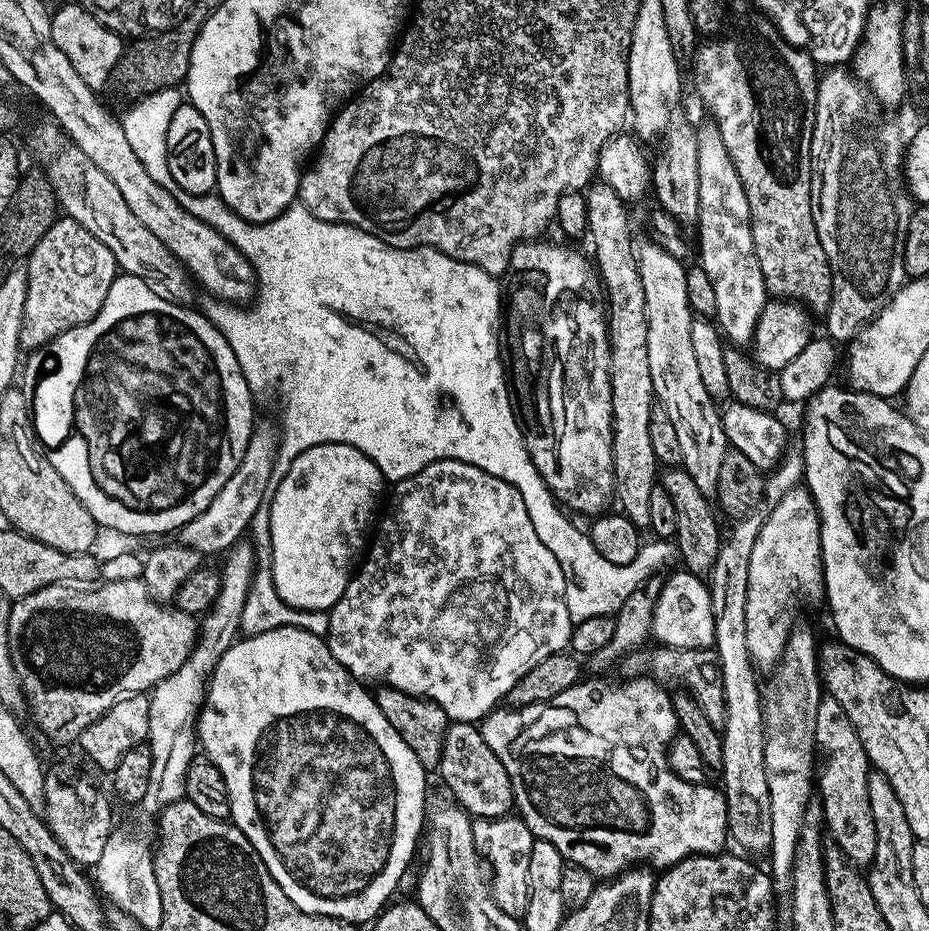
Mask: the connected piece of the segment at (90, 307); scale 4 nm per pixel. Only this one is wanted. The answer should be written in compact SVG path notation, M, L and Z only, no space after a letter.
M57 218L34 250L26 257L28 281L26 282L26 310L22 314L22 334L20 347L24 350L35 350L49 344L55 336L61 336L66 330L77 328L80 324L89 324L102 310L110 286L118 279L118 265L114 254L90 234L78 222L69 218Z

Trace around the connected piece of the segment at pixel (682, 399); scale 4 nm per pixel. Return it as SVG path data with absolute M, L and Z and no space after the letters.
M649 238L641 244L639 241L635 250L642 294L646 294L646 358L650 362L655 399L674 421L682 450L682 467L694 478L698 490L712 498L718 486L722 458L726 458L730 445L721 409L716 409L717 401L702 386L702 374L698 374L698 361L694 359L694 346L690 342L694 313L686 294L686 268L655 239Z

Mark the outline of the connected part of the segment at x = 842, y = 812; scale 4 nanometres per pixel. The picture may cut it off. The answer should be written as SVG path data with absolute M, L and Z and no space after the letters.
M821 695L818 702L818 718L814 721L816 731L816 748L824 755L824 769L818 772L818 790L820 786L819 803L822 805L822 820L826 825L826 832L830 835L831 843L844 851L844 855L857 866L871 865L872 855L876 849L876 827L874 814L870 810L870 794L868 793L868 773L870 765L868 755L856 733L854 722L842 710L841 704L830 695Z

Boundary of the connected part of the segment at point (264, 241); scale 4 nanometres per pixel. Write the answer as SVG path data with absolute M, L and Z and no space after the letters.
M209 194L207 196L189 196L185 195L183 197L182 203L185 208L188 209L189 212L195 214L197 218L200 220L205 220L208 225L211 226L214 230L218 230L221 232L223 236L227 238L228 241L233 244L239 252L241 252L246 259L250 262L250 266L256 272L256 283L258 285L256 289L256 295L254 299L251 301L250 306L237 306L232 302L221 302L215 298L209 299L207 302L208 308L206 307L206 315L208 317L208 321L211 322L212 325L216 329L219 330L221 334L226 338L226 342L230 342L230 350L234 350L234 354L238 358L238 366L242 366L242 374L246 378L246 382L248 383L248 388L254 394L260 394L260 392L272 392L277 388L280 391L280 404L284 409L280 412L280 420L278 419L278 431L280 434L280 448L276 451L276 465L274 466L274 470L272 471L273 481L279 482L284 475L286 474L286 470L290 470L290 466L294 462L294 458L298 458L298 454L302 454L306 450L310 450L310 446L318 446L319 444L349 444L350 446L354 446L358 450L362 450L362 454L366 454L366 458L370 458L374 463L378 466L378 470L385 478L385 481L395 482L397 480L405 480L406 478L410 478L414 474L418 474L418 470L422 470L426 467L427 464L433 464L434 462L438 462L439 460L461 460L462 462L466 462L467 464L473 464L474 466L478 466L482 470L486 470L490 474L494 474L495 476L501 476L503 480L506 482L510 482L510 486L514 486L518 491L522 494L522 498L526 502L526 514L530 514L530 522L534 522L534 531L538 533L538 538L542 538L542 542L546 546L546 550L550 550L550 554L554 554L554 558L558 558L558 566L562 566L562 574L564 575L564 581L566 582L566 594L564 595L564 601L566 602L566 610L570 610L570 618L572 619L573 624L577 624L578 622L584 621L586 618L598 618L599 616L611 616L620 611L620 607L626 602L626 598L630 598L630 594L634 594L638 591L638 589L647 581L649 578L655 577L657 575L656 571L659 570L660 567L663 566L664 563L668 560L668 548L669 546L663 539L653 539L653 544L648 544L648 542L641 543L640 549L638 550L638 558L634 558L634 562L630 562L629 564L615 564L614 562L606 562L606 558L602 558L602 554L598 554L598 550L594 546L594 542L592 541L591 535L587 531L584 532L579 528L576 524L571 524L568 521L569 513L567 511L562 510L561 505L558 503L555 496L552 495L552 492L548 488L548 483L544 481L542 478L542 474L538 474L538 470L534 466L534 462L530 458L530 454L528 453L528 447L524 445L523 439L516 438L516 440L468 440L472 436L472 431L476 432L504 432L508 427L511 426L512 423L517 423L518 420L518 412L514 407L513 397L510 395L510 380L506 375L506 364L500 361L500 340L502 344L502 288L498 283L497 277L491 276L490 274L486 274L486 270L482 270L478 266L474 266L473 264L467 264L466 262L462 262L461 260L455 260L454 258L450 258L446 255L445 252L440 252L437 248L395 248L394 246L390 246L386 242L382 242L376 236L372 236L368 232L364 232L361 228L354 227L353 224L335 224L334 222L326 222L322 218L318 218L314 214L310 214L310 210L299 202L294 202L290 207L288 207L285 212L282 214L278 214L278 218L274 218L273 220L267 220L266 222L262 222L261 224L250 224L247 220L241 218L241 216L232 211L231 208L225 206L224 201L220 199L219 195Z

